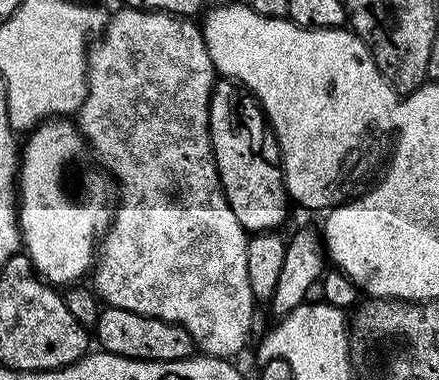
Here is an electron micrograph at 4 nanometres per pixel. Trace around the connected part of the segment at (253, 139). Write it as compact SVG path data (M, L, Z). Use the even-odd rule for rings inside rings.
M217 79L210 98L210 138L216 159L216 169L228 199L244 231L249 234L279 229L288 216L290 197L284 187L276 137L266 123L260 103L251 92L235 80Z

